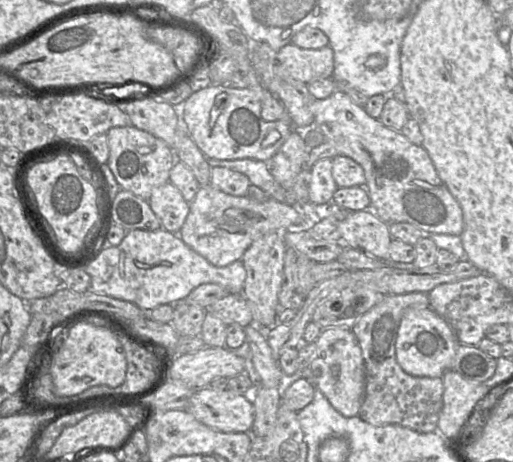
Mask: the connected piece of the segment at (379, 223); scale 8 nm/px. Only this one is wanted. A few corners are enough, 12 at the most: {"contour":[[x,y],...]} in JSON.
{"contour":[[372,209],[338,221],[344,246],[390,260],[389,224]]}

